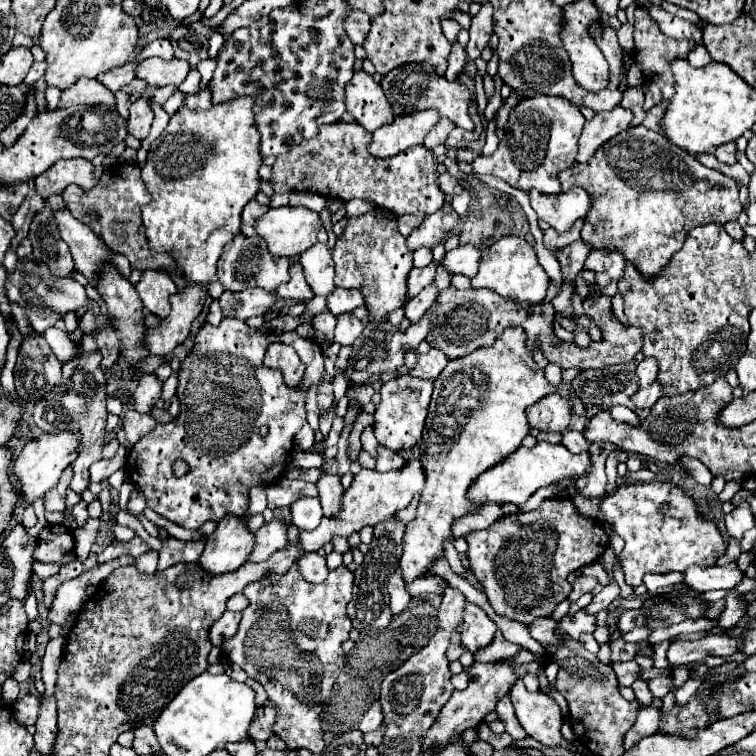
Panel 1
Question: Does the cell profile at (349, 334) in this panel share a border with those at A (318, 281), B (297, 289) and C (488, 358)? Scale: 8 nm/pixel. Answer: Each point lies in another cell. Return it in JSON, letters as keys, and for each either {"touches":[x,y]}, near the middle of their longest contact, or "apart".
{"A":"apart","B":"apart","C":"apart"}

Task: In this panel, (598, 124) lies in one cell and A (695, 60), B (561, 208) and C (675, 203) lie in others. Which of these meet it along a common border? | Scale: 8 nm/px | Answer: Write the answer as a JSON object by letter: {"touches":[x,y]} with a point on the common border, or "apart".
{"A":"apart","B":"apart","C":{"touches":[601,145]}}

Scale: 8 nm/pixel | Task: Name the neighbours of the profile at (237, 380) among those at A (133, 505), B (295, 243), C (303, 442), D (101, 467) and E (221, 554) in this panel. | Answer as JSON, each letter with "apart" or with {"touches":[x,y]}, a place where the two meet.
{"A":{"touches":[142,493]},"B":"apart","C":{"touches":[295,436]},"D":{"touches":[126,459]},"E":{"touches":[229,513]}}

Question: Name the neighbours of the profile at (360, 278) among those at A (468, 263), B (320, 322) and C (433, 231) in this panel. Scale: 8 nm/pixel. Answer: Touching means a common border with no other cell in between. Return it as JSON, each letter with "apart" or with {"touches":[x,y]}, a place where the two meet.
{"A":"apart","B":"apart","C":{"touches":[408,246]}}

